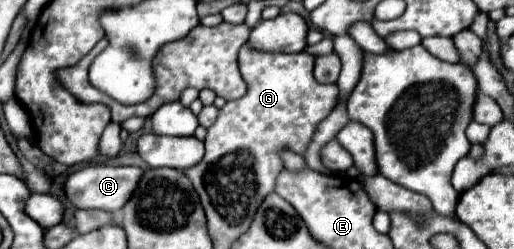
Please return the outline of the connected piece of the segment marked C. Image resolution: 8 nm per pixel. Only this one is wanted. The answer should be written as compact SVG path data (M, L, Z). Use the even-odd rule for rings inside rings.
M90 164L90 166L70 174L64 184L64 190L76 208L102 208L108 212L120 212L122 206L128 202L128 198L132 198L142 174L144 172L140 168Z

